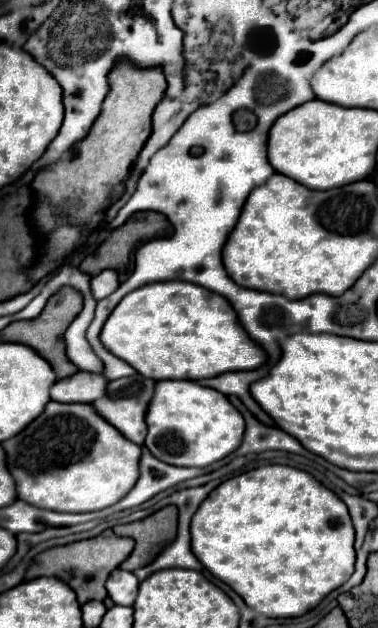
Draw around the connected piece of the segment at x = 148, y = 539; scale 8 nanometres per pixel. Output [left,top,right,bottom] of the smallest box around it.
[115,506,177,570]

